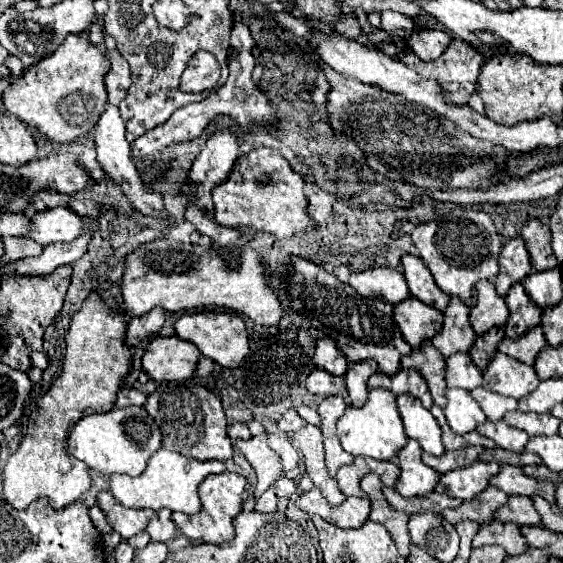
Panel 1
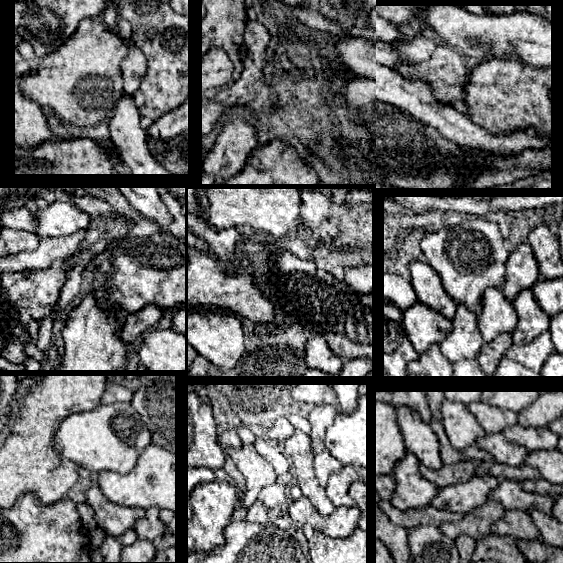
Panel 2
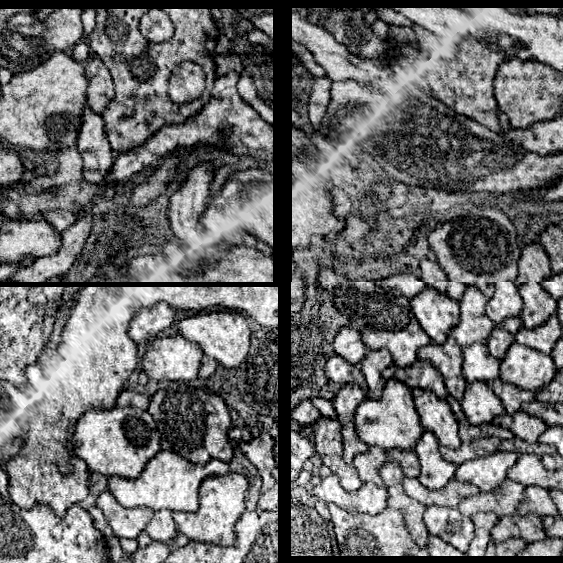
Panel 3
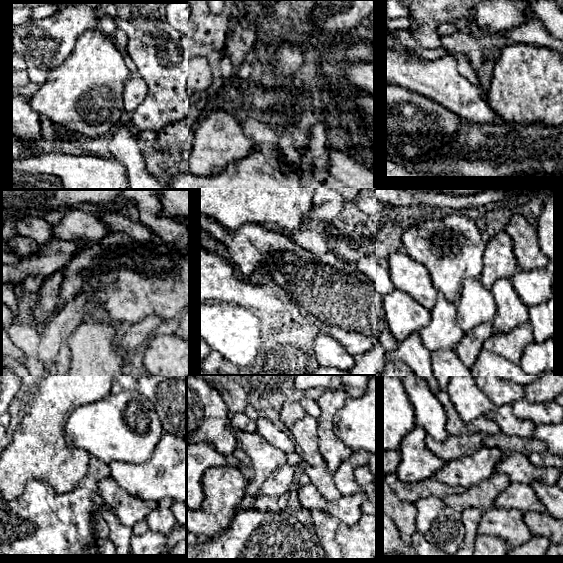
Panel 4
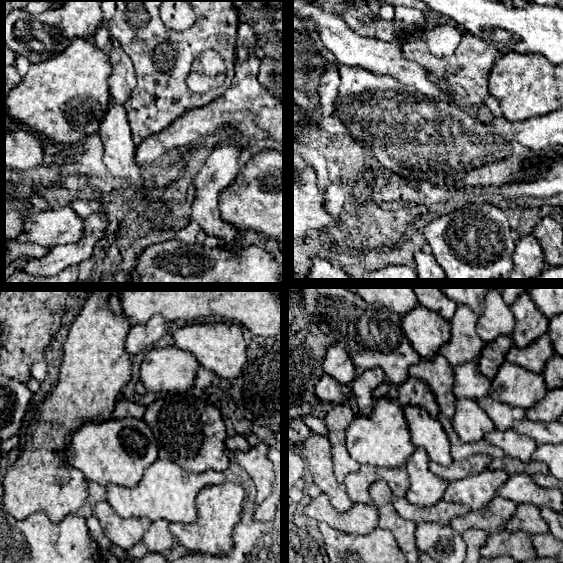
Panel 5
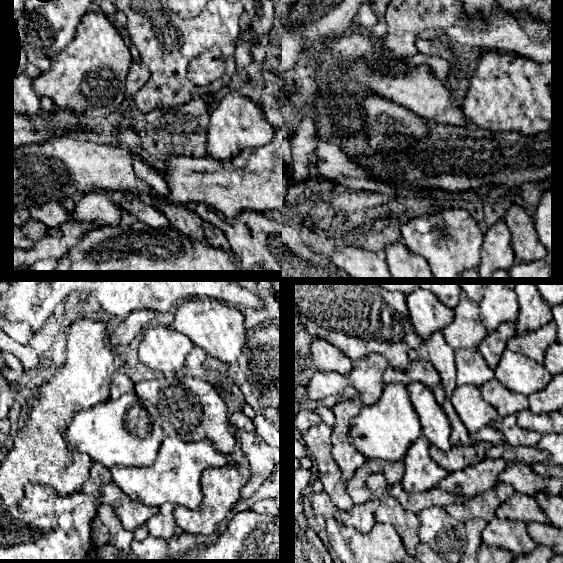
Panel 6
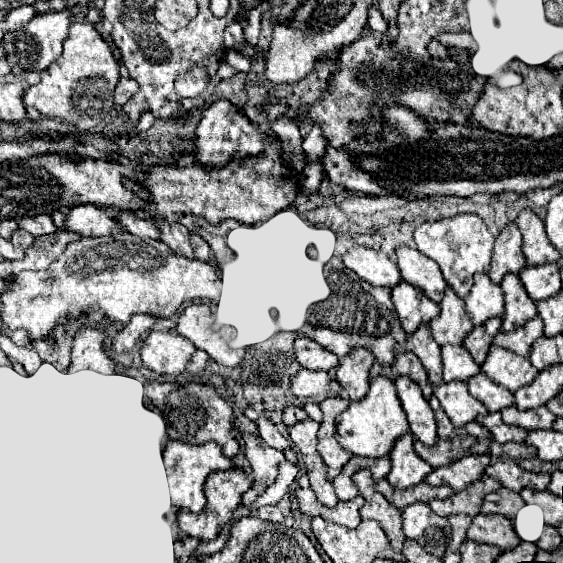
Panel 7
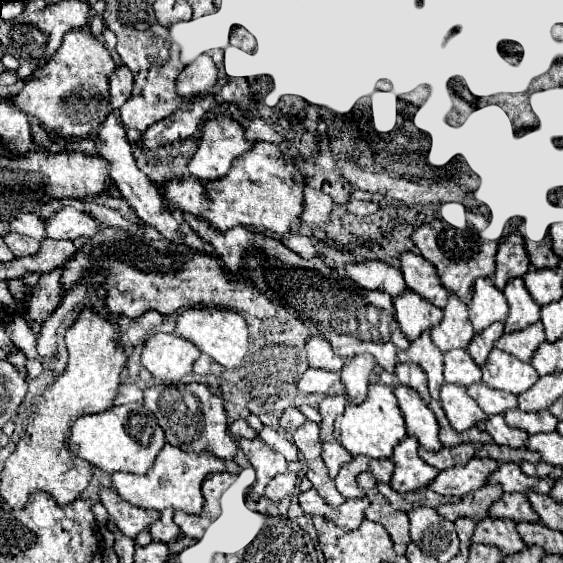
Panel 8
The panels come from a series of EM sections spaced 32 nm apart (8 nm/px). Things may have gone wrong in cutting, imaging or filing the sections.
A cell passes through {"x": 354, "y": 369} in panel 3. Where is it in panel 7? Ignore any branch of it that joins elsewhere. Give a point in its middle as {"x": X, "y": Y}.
{"x": 306, "y": 382}

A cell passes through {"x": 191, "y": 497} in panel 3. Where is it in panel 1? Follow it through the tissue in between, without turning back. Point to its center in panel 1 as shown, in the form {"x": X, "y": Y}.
{"x": 171, "y": 481}

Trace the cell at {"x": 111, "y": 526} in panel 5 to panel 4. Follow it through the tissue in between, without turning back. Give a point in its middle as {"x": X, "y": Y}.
{"x": 129, "y": 510}

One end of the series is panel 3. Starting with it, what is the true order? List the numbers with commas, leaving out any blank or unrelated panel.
3, 5, 1, 2, 8, 4, 6, 7

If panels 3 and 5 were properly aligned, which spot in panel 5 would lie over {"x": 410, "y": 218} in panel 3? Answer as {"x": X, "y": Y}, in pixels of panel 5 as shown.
{"x": 406, "y": 212}

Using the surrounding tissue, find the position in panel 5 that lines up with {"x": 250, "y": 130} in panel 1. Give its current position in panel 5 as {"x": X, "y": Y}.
{"x": 256, "y": 131}

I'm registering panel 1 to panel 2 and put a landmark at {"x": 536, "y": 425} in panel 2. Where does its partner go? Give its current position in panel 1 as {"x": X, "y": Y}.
{"x": 536, "y": 409}

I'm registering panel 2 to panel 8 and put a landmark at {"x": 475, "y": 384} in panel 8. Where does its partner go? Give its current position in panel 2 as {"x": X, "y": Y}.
{"x": 475, "y": 400}

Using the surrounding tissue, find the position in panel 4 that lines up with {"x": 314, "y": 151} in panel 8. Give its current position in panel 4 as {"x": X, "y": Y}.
{"x": 311, "y": 152}

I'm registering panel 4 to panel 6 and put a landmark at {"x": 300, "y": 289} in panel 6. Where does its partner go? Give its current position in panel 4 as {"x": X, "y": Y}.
{"x": 299, "y": 284}

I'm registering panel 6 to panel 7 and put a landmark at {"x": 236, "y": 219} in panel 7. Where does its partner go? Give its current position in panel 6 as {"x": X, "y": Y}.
{"x": 249, "y": 207}

